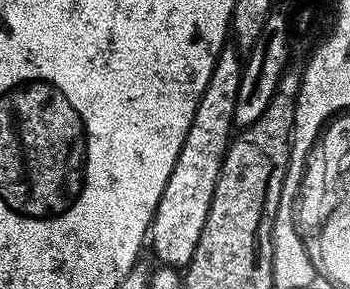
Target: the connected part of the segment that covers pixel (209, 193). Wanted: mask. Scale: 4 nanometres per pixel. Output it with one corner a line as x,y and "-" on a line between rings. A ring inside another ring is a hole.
227,45
220,49
209,83
198,101
193,123
186,133
185,143
182,144
165,191
155,209
149,241
150,244
152,241
153,251
164,266
184,268
191,261
197,243
200,242
201,231
207,225
216,181
235,129
236,97
244,64
244,58
234,46

